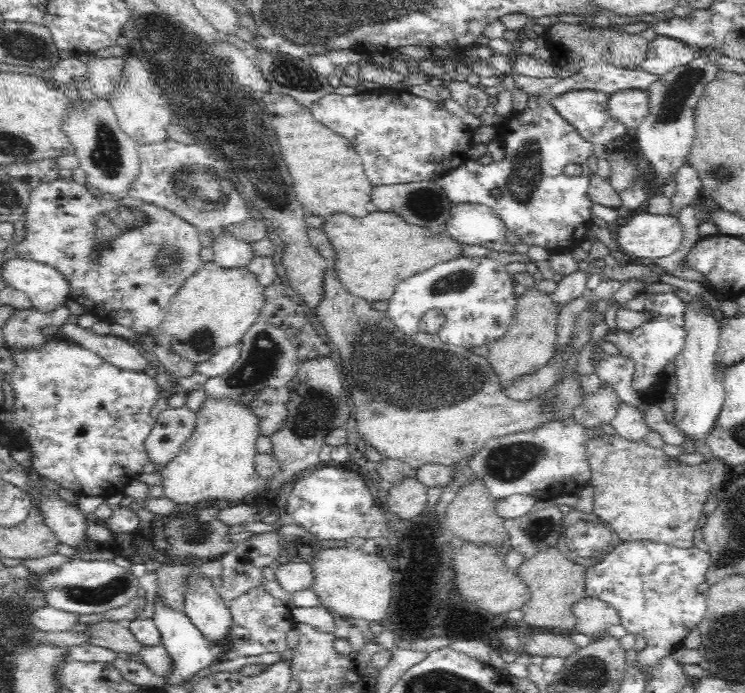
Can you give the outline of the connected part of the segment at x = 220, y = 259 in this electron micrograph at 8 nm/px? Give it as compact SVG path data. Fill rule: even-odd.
M231 236L220 238L214 242L213 262L216 266L224 270L234 270L234 268L247 268L254 258L249 243L236 240Z

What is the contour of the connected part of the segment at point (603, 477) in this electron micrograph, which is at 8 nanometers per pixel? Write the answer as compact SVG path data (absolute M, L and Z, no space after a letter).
M616 434L587 441L586 450L594 486L592 512L624 543L647 541L677 548L694 547L693 535L700 526L698 519L706 499L729 477L719 459L690 467L670 458L661 448L652 448L643 440L624 442Z

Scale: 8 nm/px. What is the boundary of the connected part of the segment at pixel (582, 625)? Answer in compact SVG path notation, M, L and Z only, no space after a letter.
M584 597L581 602L575 603L573 614L577 621L574 632L584 636L596 638L607 634L609 627L620 624L616 611L594 597Z

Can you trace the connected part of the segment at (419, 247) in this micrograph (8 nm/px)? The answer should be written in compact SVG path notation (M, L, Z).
M370 209L369 214L353 218L336 213L321 225L326 240L332 244L331 272L354 298L373 303L388 300L394 286L403 278L431 266L460 258L459 250L448 233L432 232L404 224L394 214Z

